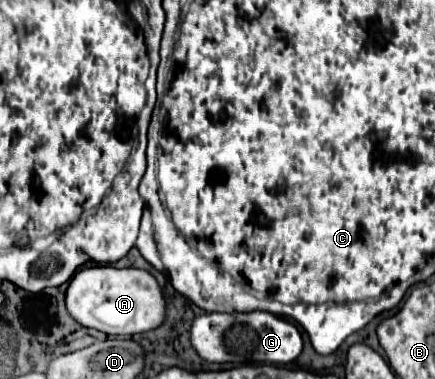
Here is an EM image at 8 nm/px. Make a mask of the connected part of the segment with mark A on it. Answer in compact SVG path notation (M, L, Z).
M91 266L91 268L81 268L69 282L67 294L65 294L65 304L69 314L85 328L95 328L101 330L105 334L113 334L113 336L131 336L131 334L139 334L139 332L147 332L157 328L163 318L165 318L165 300L161 294L161 288L157 284L157 280L145 272L145 270L137 270L137 268L113 268L113 266Z

